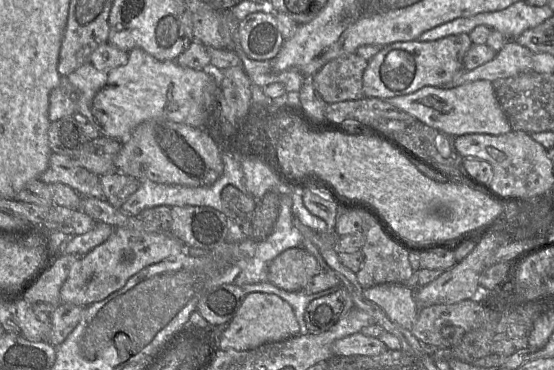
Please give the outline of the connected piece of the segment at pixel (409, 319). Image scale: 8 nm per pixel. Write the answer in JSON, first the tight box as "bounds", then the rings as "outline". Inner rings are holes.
{"bounds":[363,283,418,329],"outline":[[[383,283],[364,289],[363,293],[365,298],[379,306],[390,320],[405,329],[412,329],[418,317],[418,303],[412,289],[403,283]]]}

